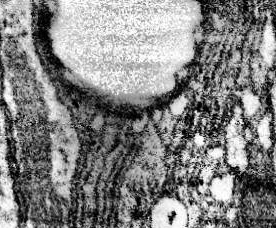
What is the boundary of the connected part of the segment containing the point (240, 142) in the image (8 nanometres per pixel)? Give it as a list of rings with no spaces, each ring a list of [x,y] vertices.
[[[234,102],[232,116],[226,126],[226,164],[236,172],[244,174],[248,170],[248,140],[244,136],[246,122],[242,120],[242,106]]]

